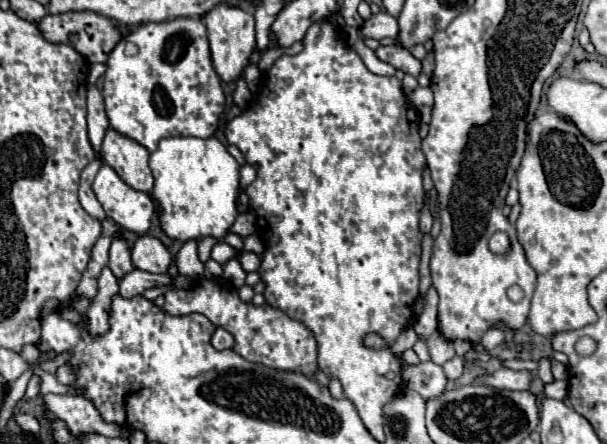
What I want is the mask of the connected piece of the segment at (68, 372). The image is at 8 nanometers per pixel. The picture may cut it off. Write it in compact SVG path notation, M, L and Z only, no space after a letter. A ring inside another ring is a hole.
M73 364L59 366L57 372L55 372L55 378L57 378L57 382L71 386L77 380L77 366L73 366Z

